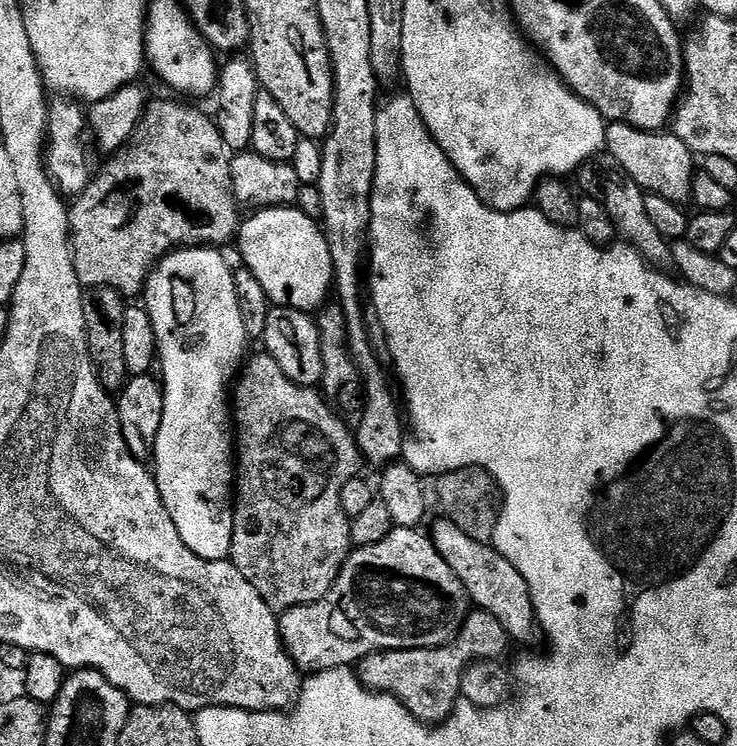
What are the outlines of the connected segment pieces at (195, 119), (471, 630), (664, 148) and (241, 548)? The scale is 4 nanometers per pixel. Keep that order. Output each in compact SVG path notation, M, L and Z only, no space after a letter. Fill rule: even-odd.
M153 99L142 121L144 137L113 155L104 172L97 171L87 188L75 197L68 213L68 230L74 270L85 289L113 288L125 298L139 292L141 295L147 289L152 269L169 252L193 246L224 246L220 244L237 239L242 215L232 189L228 147L222 142L222 134L209 113L207 116L191 108L188 105L191 103L180 103L184 104Z
M472 610L460 627L460 633L449 644L412 650L407 654L399 651L371 652L359 661L358 675L366 688L401 700L414 719L429 726L439 726L452 715L461 699L464 671L478 660L499 661L508 644L508 632L494 614Z
M612 122L606 130L604 143L607 155L613 156L634 182L649 196L666 198L666 202L684 206L692 199L692 183L698 171L694 153L688 149L686 142L668 130L647 132L635 128L632 124Z
M261 354L251 360L252 357L243 365L234 384L234 432L238 437L238 451L234 456L234 538L230 559L232 565L242 574L242 578L246 578L246 582L250 582L254 590L258 590L266 606L270 606L274 613L283 614L292 608L321 600L332 589L340 576L342 566L352 555L352 520L342 510L342 486L361 475L362 457L360 447L356 444L355 431L344 425L345 417L316 388L304 388L286 378L286 374L282 374L282 366L278 366L272 356Z

